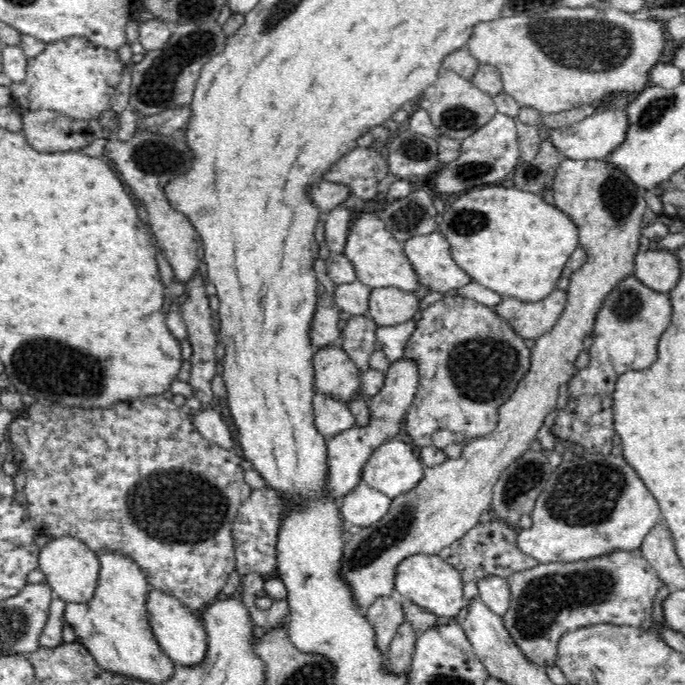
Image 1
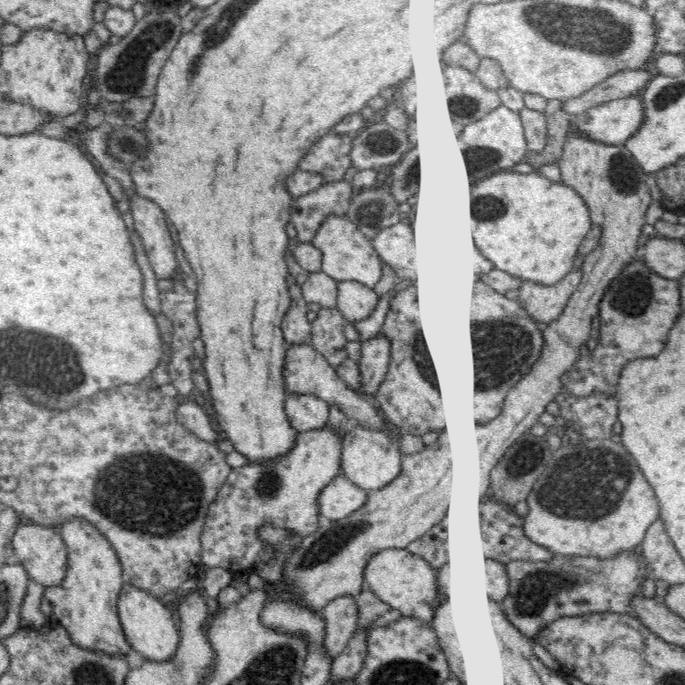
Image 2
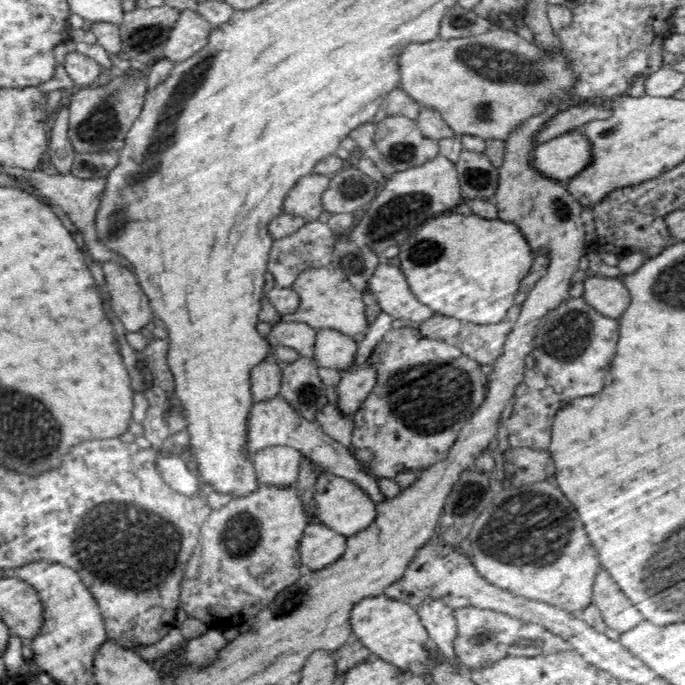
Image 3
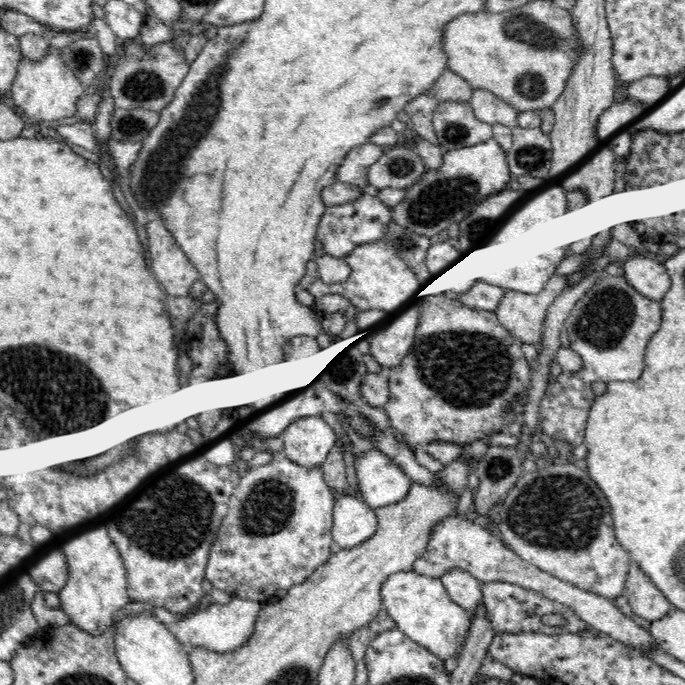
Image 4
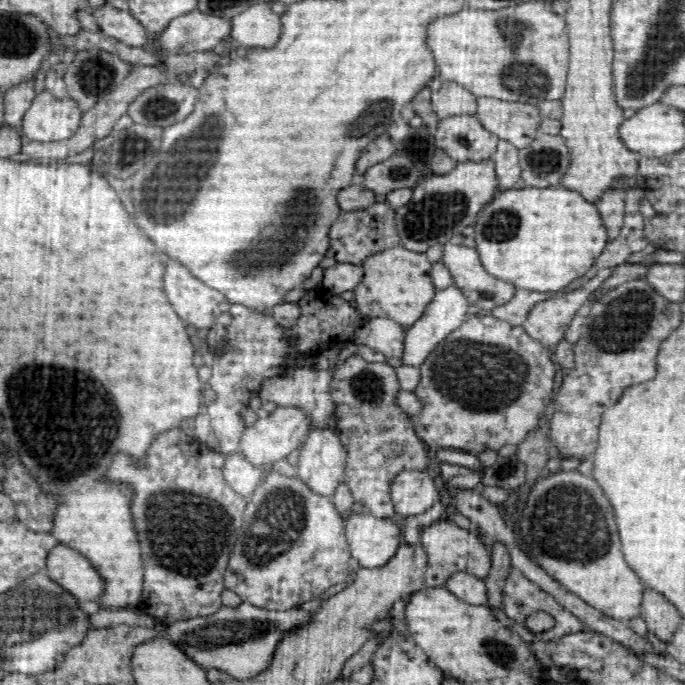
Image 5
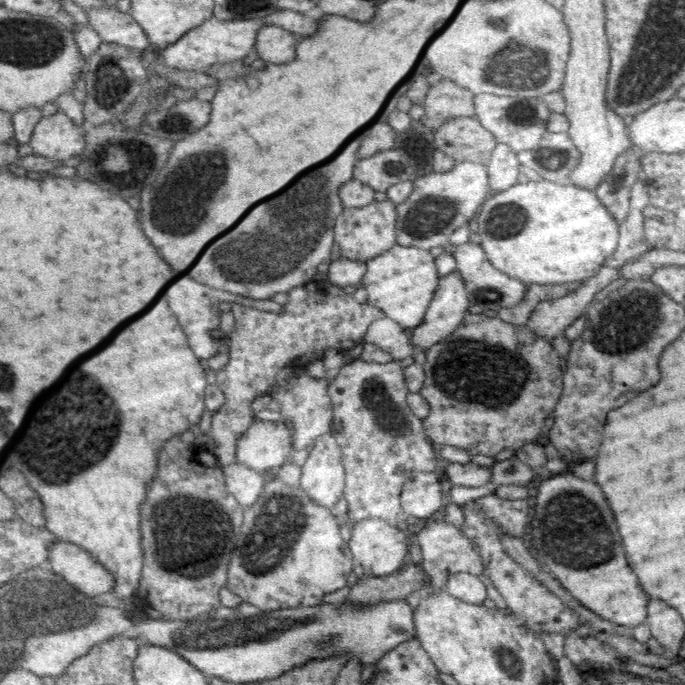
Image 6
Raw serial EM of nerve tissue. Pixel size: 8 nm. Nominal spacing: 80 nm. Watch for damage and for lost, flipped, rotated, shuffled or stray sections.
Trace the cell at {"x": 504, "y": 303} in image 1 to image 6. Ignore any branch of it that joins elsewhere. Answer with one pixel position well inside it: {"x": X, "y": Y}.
{"x": 550, "y": 318}

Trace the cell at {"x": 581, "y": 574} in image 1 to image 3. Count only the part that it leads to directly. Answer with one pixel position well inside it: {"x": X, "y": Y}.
{"x": 484, "y": 636}

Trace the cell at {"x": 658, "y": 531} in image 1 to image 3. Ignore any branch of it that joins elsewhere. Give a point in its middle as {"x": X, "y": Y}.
{"x": 617, "y": 611}

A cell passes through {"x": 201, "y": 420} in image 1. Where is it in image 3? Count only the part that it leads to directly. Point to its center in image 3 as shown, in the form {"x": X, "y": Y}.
{"x": 174, "y": 472}

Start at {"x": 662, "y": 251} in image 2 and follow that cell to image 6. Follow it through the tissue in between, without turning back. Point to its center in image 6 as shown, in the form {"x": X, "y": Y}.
{"x": 675, "y": 283}

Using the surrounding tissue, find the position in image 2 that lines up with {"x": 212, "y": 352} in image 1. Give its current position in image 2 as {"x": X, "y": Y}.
{"x": 181, "y": 334}

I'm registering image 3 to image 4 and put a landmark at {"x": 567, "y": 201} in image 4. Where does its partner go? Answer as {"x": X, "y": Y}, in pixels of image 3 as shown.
{"x": 545, "y": 253}

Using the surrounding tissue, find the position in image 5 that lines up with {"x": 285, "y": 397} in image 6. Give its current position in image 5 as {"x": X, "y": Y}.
{"x": 289, "y": 401}

